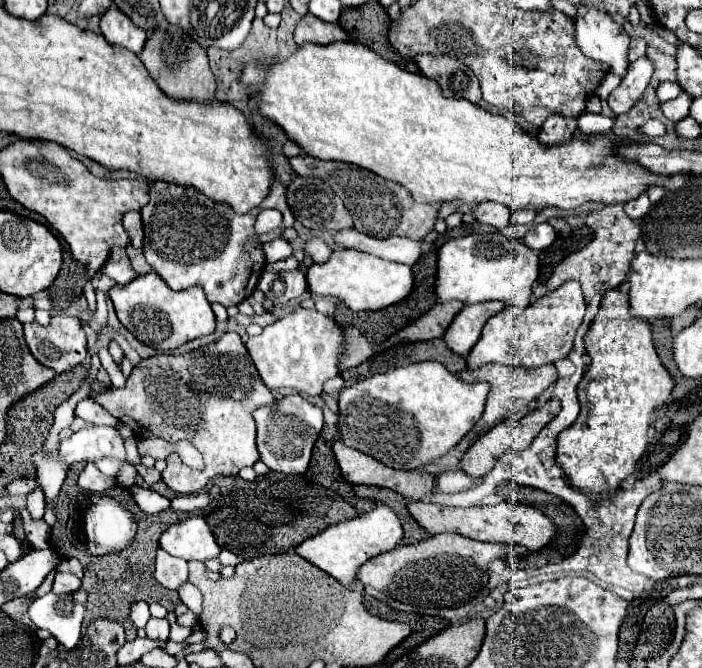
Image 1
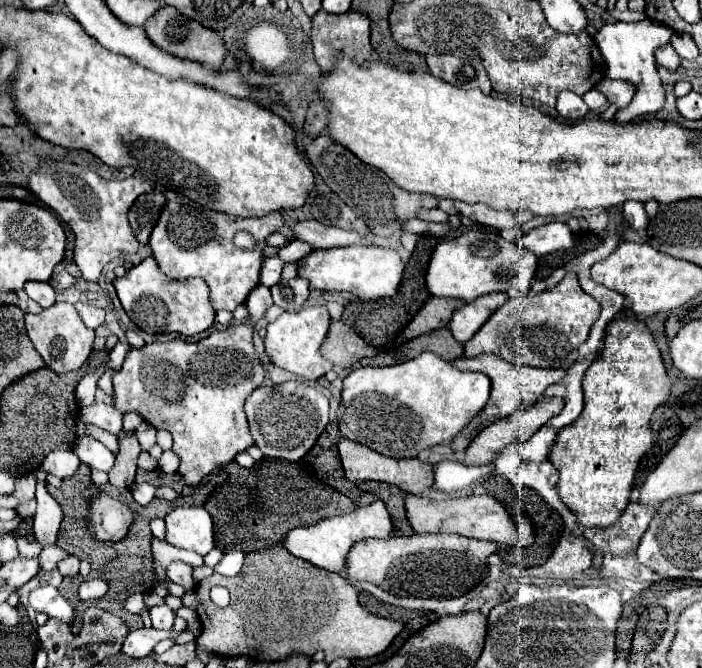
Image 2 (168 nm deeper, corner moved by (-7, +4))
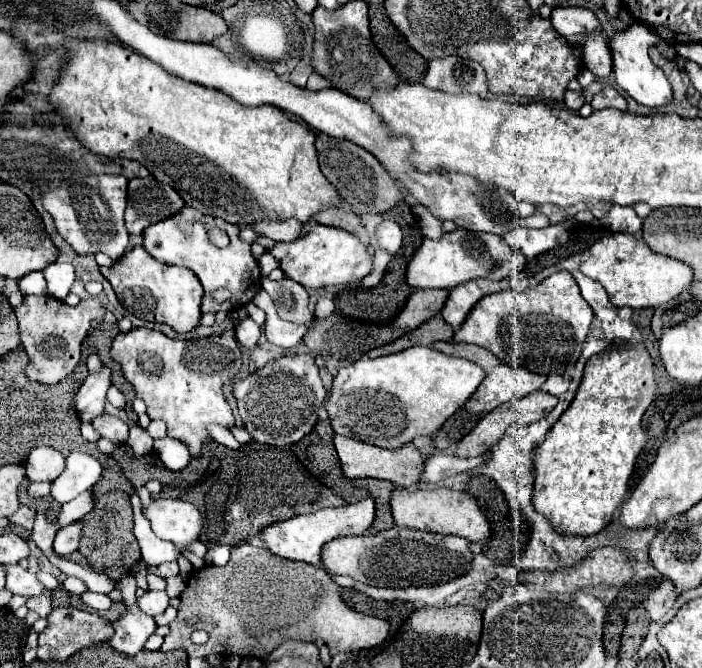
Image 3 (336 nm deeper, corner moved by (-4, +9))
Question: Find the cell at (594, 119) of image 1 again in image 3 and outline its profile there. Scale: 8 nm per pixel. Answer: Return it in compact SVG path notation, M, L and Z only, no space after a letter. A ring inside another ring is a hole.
M637 21L627 25L625 29L617 29L615 35L609 37L615 83L623 91L627 91L639 105L645 105L645 107L661 107L673 99L667 77L649 57L649 47L657 45L657 41L659 41L657 33L651 27L647 27L645 23L637 23Z

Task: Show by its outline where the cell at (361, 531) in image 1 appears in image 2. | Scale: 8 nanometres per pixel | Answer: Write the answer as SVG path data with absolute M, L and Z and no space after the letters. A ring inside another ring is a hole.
M376 500L364 508L356 508L350 514L344 516L332 516L332 518L322 518L320 522L304 528L294 528L286 534L282 540L284 548L296 556L302 558L318 568L324 568L328 572L342 572L346 564L346 554L348 550L358 542L366 538L388 538L392 534L392 520L390 514L384 506L384 502Z

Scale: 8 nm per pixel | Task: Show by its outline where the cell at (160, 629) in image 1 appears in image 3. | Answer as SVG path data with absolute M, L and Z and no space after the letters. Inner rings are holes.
M147 591L141 599L139 599L139 607L143 613L155 617L165 613L165 609L169 607L169 597L165 591Z

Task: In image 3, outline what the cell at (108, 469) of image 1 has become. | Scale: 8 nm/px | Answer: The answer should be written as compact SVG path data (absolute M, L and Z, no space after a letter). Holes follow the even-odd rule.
M73 451L67 457L65 471L51 485L51 497L57 503L67 503L85 489L93 487L99 481L99 475L101 475L101 463L93 455Z

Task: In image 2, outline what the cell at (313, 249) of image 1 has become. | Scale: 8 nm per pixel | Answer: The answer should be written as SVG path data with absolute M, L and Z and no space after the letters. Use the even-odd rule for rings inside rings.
M290 240L286 246L282 246L282 248L278 250L278 258L288 264L288 262L300 260L300 258L306 256L308 252L312 252L312 248L308 248L308 244L300 244L300 242L296 242L296 240Z

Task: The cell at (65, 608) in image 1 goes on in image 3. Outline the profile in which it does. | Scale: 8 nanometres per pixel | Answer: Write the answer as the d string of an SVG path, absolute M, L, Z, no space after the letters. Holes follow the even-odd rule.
M5 565L7 567L7 589L15 595L23 595L23 597L41 597L47 587L27 569L21 569L19 565Z

